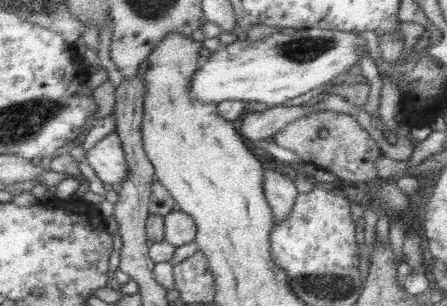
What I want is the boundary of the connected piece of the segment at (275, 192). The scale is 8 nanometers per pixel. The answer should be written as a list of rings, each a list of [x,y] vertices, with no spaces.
[[[265,169],[265,173],[263,173],[263,191],[271,206],[273,215],[277,220],[282,220],[291,213],[293,204],[295,203],[294,197],[298,192],[297,188],[295,188],[295,182],[293,182],[287,175],[283,174],[279,169]]]

